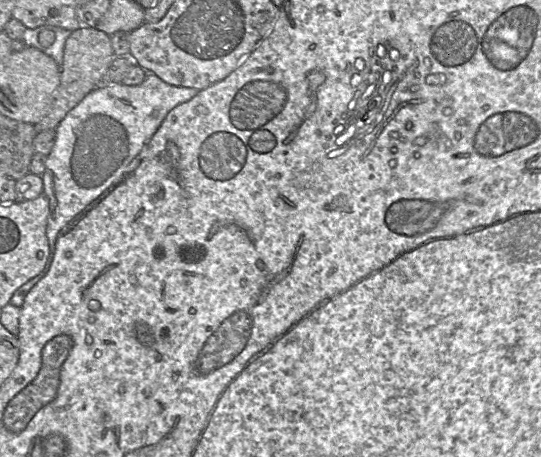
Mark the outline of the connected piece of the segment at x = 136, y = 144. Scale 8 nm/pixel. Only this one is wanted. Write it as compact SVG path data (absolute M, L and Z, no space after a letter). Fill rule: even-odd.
M147 73L143 83L136 86L100 83L64 116L55 128L55 143L42 174L43 194L49 200L48 258L43 271L14 292L10 305L21 308L28 292L46 276L59 232L127 172L130 162L150 141L168 112L198 92L195 88L170 85L154 73Z

